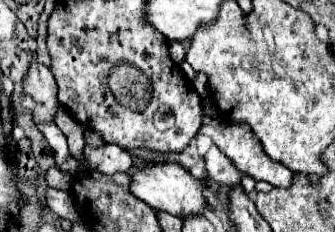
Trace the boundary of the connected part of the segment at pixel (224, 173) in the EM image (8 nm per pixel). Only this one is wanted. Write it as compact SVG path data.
M212 145L206 155L206 179L218 183L218 185L230 185L230 183L240 183L242 175L238 173L238 169L234 169L234 165L230 165L230 159L216 149L216 145Z

